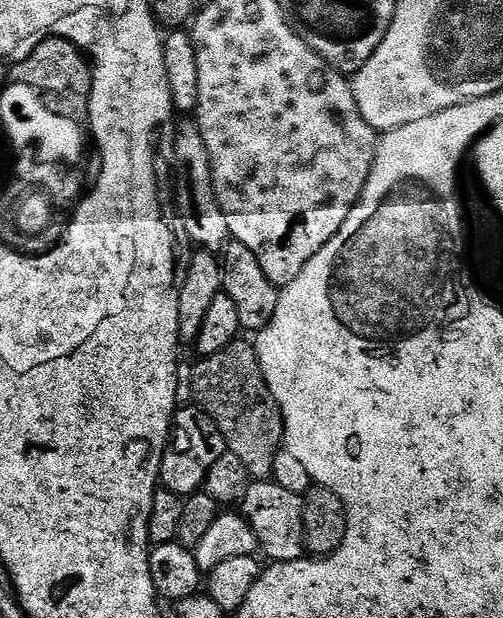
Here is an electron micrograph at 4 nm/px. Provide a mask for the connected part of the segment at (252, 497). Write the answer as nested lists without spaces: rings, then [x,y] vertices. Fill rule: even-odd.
[[[273,479],[255,480],[246,489],[240,502],[240,512],[256,531],[261,552],[270,556],[271,562],[301,561],[306,548],[306,502],[300,494],[286,491]]]

